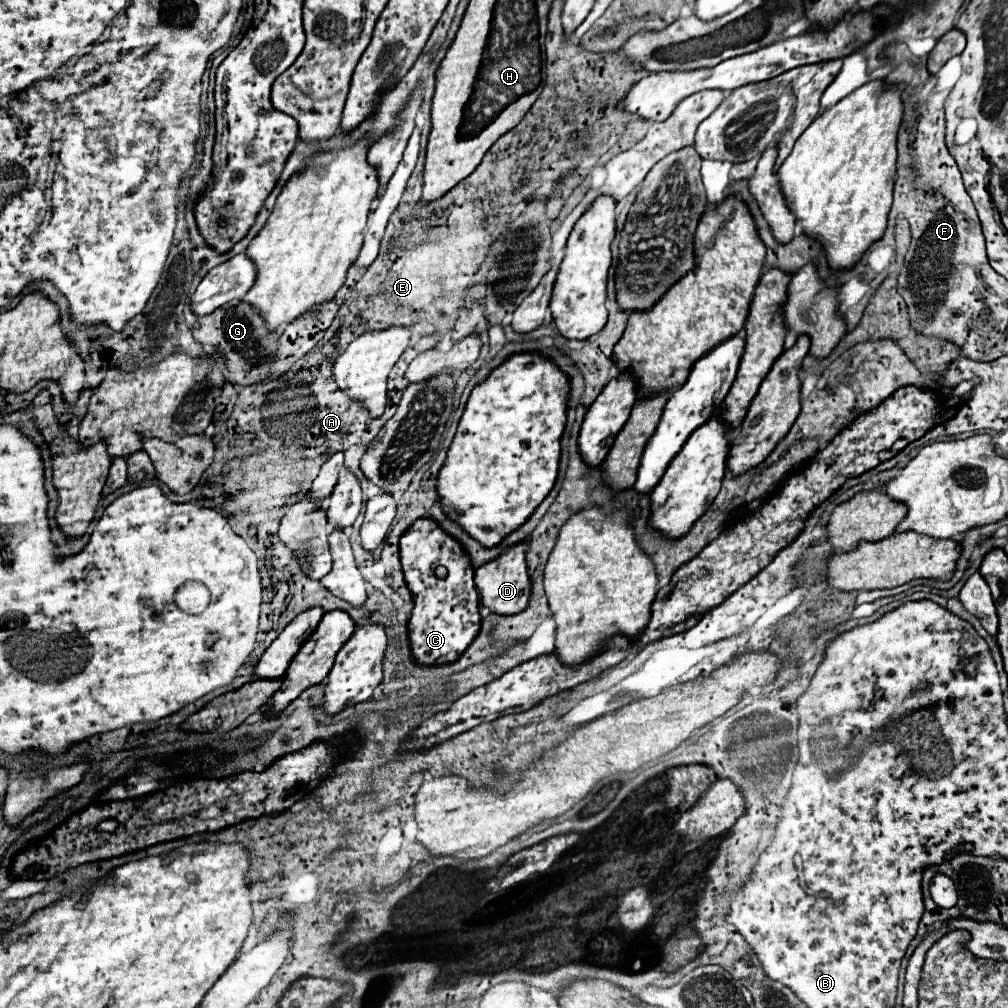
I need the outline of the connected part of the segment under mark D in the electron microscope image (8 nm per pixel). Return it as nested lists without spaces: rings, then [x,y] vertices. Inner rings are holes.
[[[520,541],[512,547],[508,547],[496,559],[492,559],[476,569],[474,581],[476,581],[476,589],[480,593],[480,601],[482,601],[482,605],[490,607],[492,613],[514,615],[514,613],[520,613],[526,609],[530,593],[532,593],[532,581],[528,577],[528,567],[526,567],[526,549],[528,549],[528,541]]]

